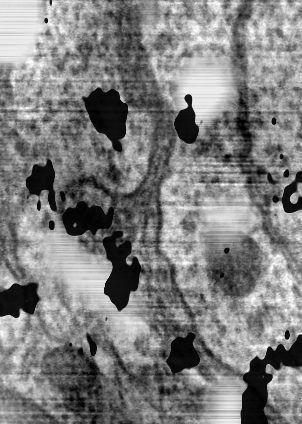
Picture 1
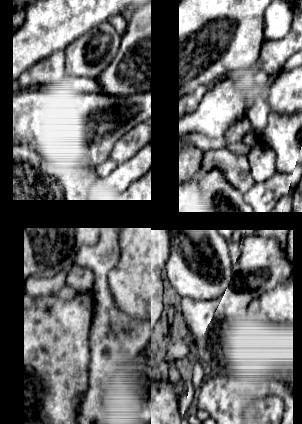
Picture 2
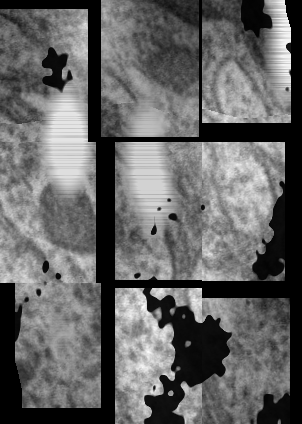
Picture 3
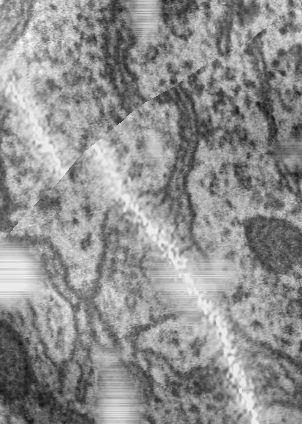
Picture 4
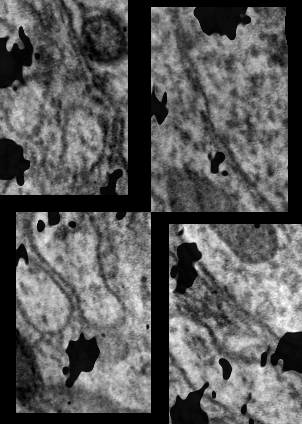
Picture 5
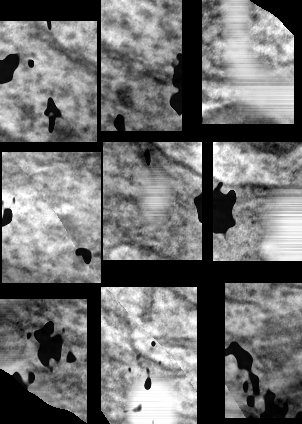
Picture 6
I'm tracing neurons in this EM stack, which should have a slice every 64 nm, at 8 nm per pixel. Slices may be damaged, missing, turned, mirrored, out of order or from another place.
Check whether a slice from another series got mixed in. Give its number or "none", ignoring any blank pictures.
2

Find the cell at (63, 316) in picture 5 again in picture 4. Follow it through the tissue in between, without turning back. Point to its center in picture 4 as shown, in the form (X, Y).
(54, 314)

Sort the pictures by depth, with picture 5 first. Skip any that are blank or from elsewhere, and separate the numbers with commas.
5, 6, 3, 1, 4

